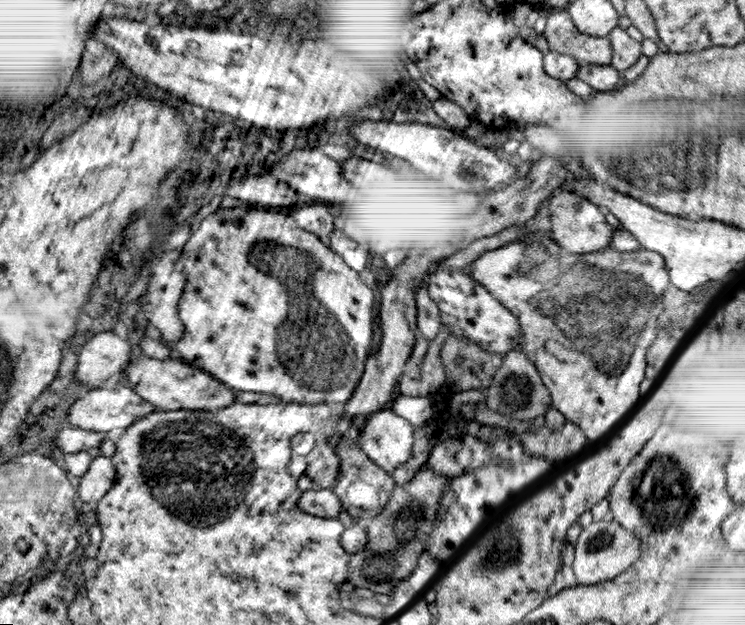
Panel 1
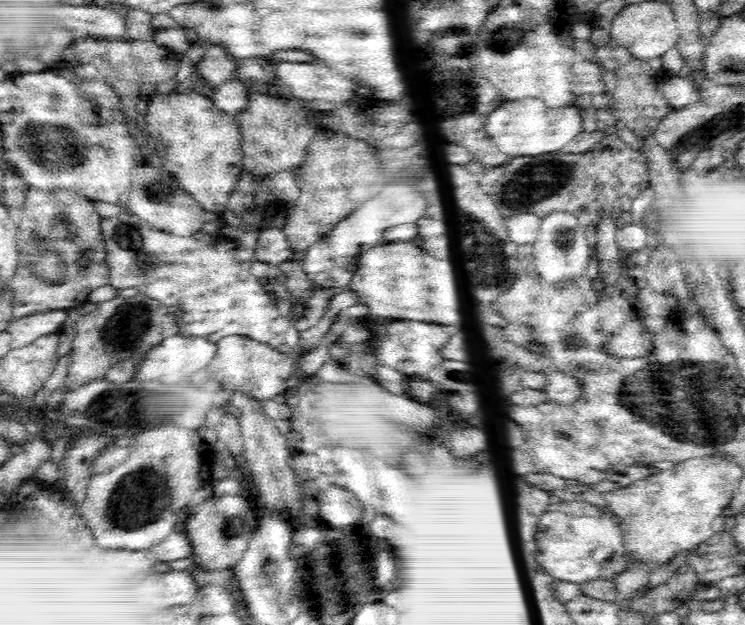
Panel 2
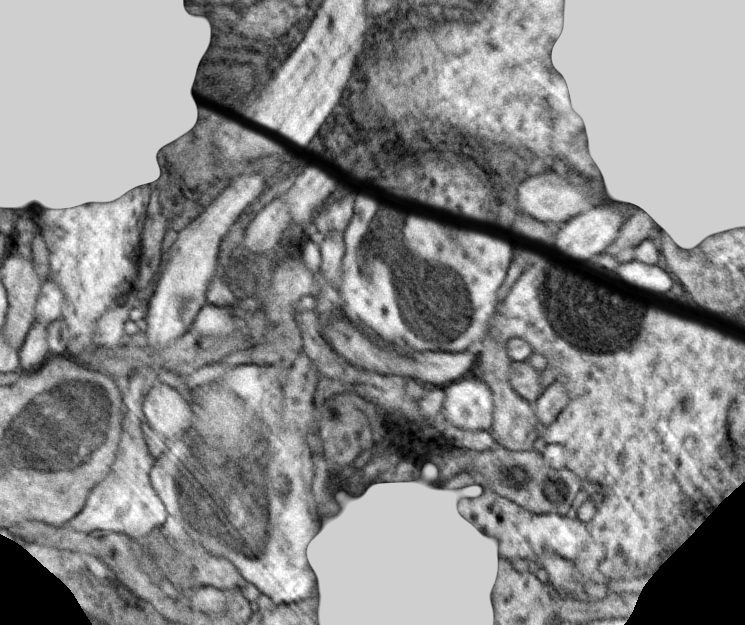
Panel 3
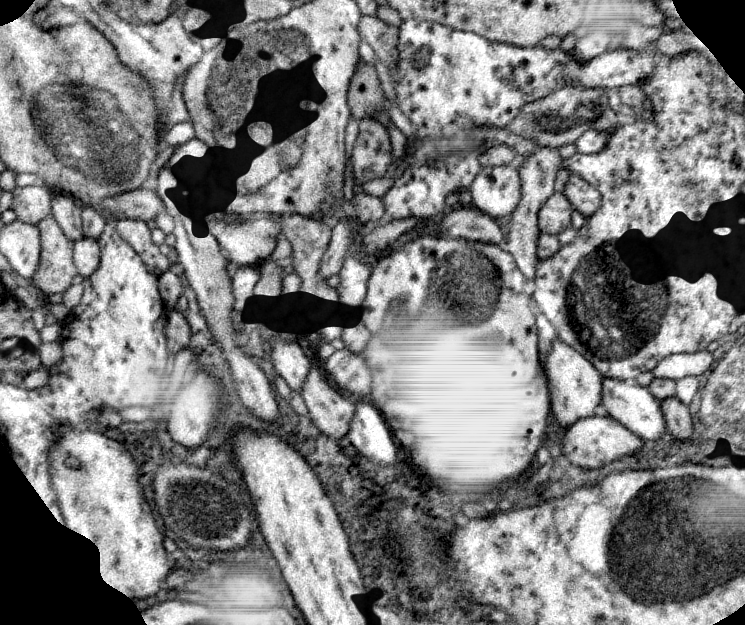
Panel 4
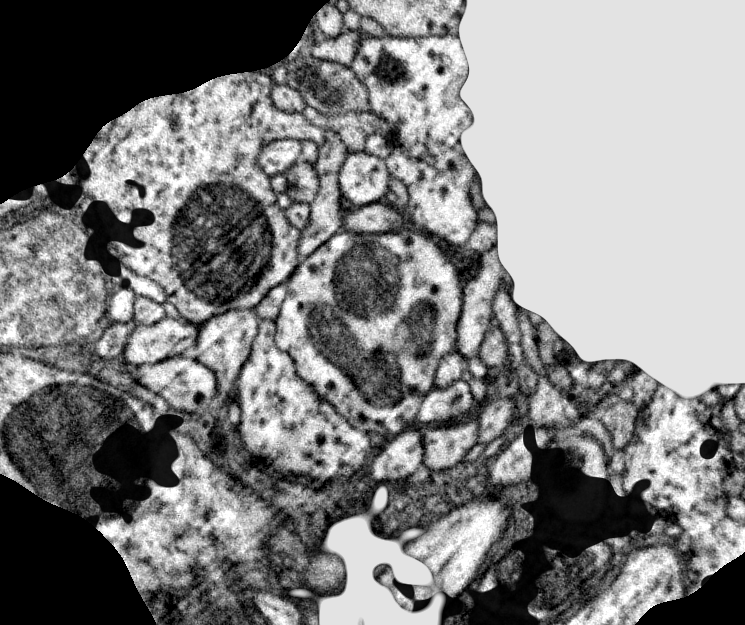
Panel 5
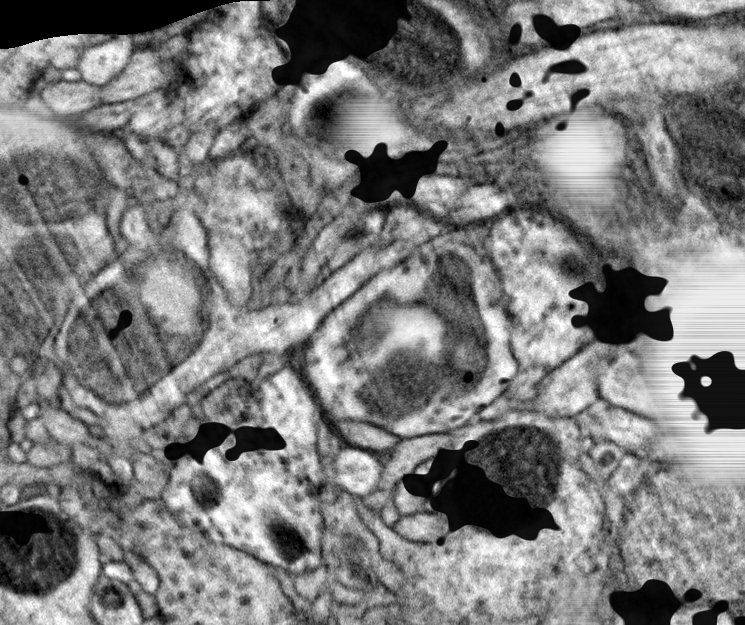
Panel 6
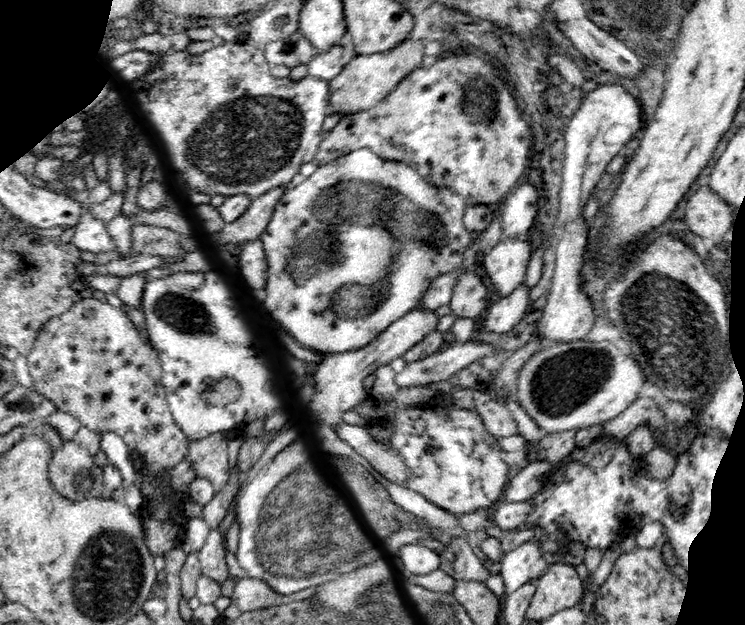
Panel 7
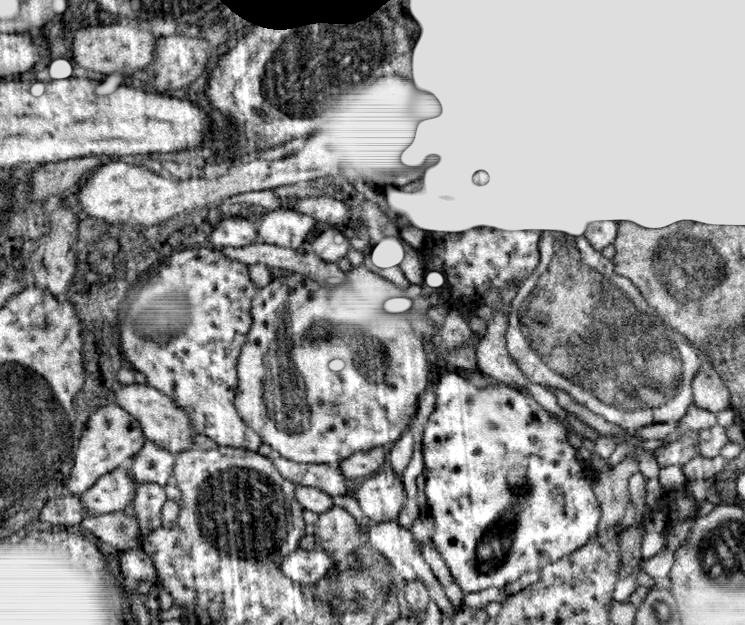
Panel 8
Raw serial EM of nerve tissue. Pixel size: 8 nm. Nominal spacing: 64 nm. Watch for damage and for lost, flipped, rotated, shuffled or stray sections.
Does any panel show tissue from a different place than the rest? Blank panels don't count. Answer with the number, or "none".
2

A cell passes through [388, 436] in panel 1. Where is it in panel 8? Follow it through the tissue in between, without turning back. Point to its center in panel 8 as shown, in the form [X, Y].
[381, 498]

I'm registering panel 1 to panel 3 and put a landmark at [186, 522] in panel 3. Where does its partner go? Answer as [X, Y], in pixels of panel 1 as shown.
[662, 305]

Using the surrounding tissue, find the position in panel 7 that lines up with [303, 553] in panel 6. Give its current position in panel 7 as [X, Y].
[163, 293]

